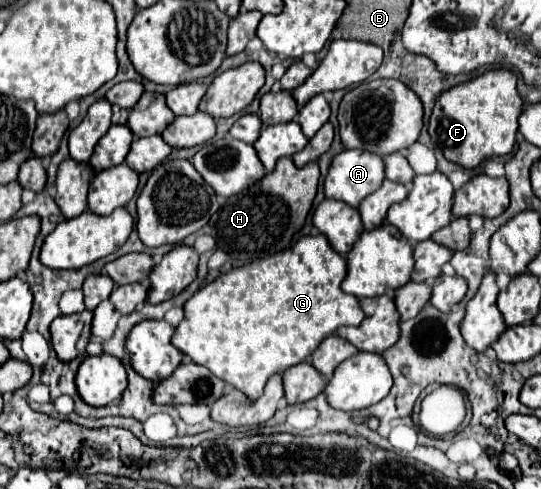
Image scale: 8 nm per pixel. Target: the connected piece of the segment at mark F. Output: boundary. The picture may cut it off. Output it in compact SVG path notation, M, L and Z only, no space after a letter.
M490 69L466 85L448 89L438 97L428 133L448 161L464 169L476 169L488 157L512 153L522 109L524 101L516 89L516 75L508 69Z

